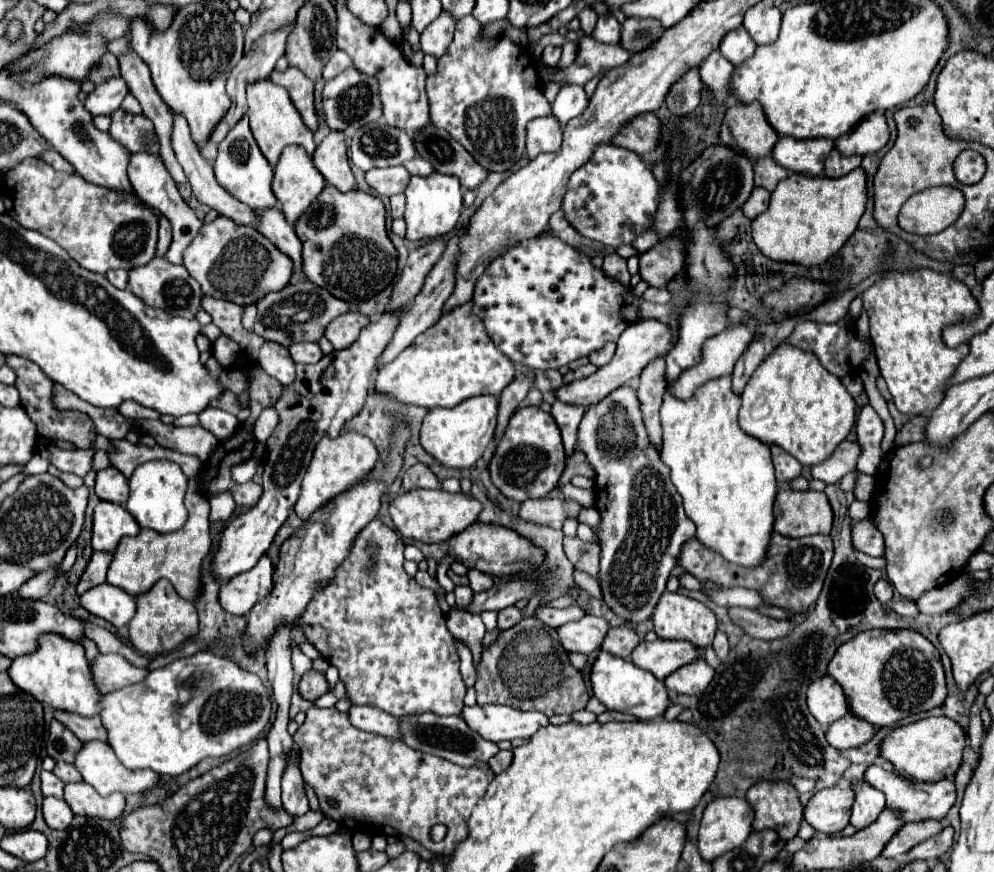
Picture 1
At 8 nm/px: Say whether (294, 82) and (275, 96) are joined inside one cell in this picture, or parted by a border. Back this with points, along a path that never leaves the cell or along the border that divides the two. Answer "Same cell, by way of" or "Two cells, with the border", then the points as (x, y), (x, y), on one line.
Two cells, with the border (268, 78), (272, 83), (286, 88), (286, 91), (290, 94), (291, 104), (294, 104), (306, 127), (316, 135)

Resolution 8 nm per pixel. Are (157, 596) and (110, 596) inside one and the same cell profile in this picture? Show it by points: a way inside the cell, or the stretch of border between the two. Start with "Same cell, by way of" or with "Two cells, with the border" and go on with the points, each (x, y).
Two cells, with the border (129, 626), (132, 617), (134, 617), (134, 615), (136, 614), (137, 605), (135, 598)

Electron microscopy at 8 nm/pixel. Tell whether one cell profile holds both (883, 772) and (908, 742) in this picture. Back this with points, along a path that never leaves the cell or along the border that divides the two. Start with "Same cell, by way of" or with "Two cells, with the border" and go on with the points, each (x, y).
Two cells, with the border (884, 760), (888, 760), (899, 771), (899, 774), (902, 774), (906, 779), (913, 779), (915, 782), (936, 782), (947, 778), (952, 779)

